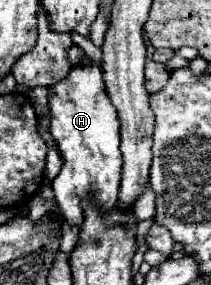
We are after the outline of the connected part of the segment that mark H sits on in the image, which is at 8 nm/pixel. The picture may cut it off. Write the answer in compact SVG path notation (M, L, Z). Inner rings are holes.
M86 58L74 66L68 76L52 84L48 94L50 108L50 134L56 140L62 156L62 168L52 182L56 204L70 224L82 222L80 202L84 196L92 196L94 204L102 210L114 208L120 188L122 154L120 151L120 122L114 104L106 96L106 84L102 80L100 62Z

